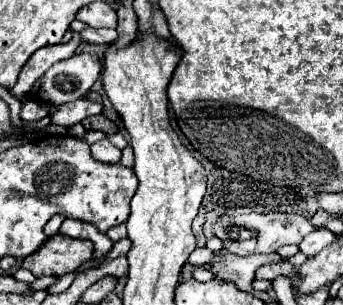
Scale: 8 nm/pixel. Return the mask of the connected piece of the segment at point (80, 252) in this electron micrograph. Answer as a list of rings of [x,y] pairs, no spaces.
[[[54,235],[46,239],[46,243],[28,255],[22,263],[24,269],[28,269],[32,275],[66,275],[80,267],[84,261],[92,257],[92,243],[82,239],[72,239],[64,235]]]

